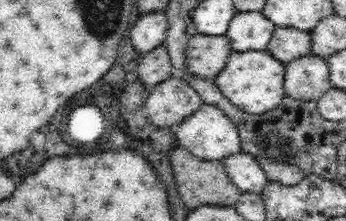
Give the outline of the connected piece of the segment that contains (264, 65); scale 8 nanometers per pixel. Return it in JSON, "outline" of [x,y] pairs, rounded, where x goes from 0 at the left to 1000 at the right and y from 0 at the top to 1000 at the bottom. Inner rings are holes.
{"outline":[[[772,226],[737,235],[673,231],[662,271],[656,271],[656,299],[627,344],[627,389],[639,398],[645,434],[656,434],[656,448],[673,462],[673,475],[685,489],[746,520],[789,498],[815,466],[824,434],[818,335],[824,335],[818,285]]]}

